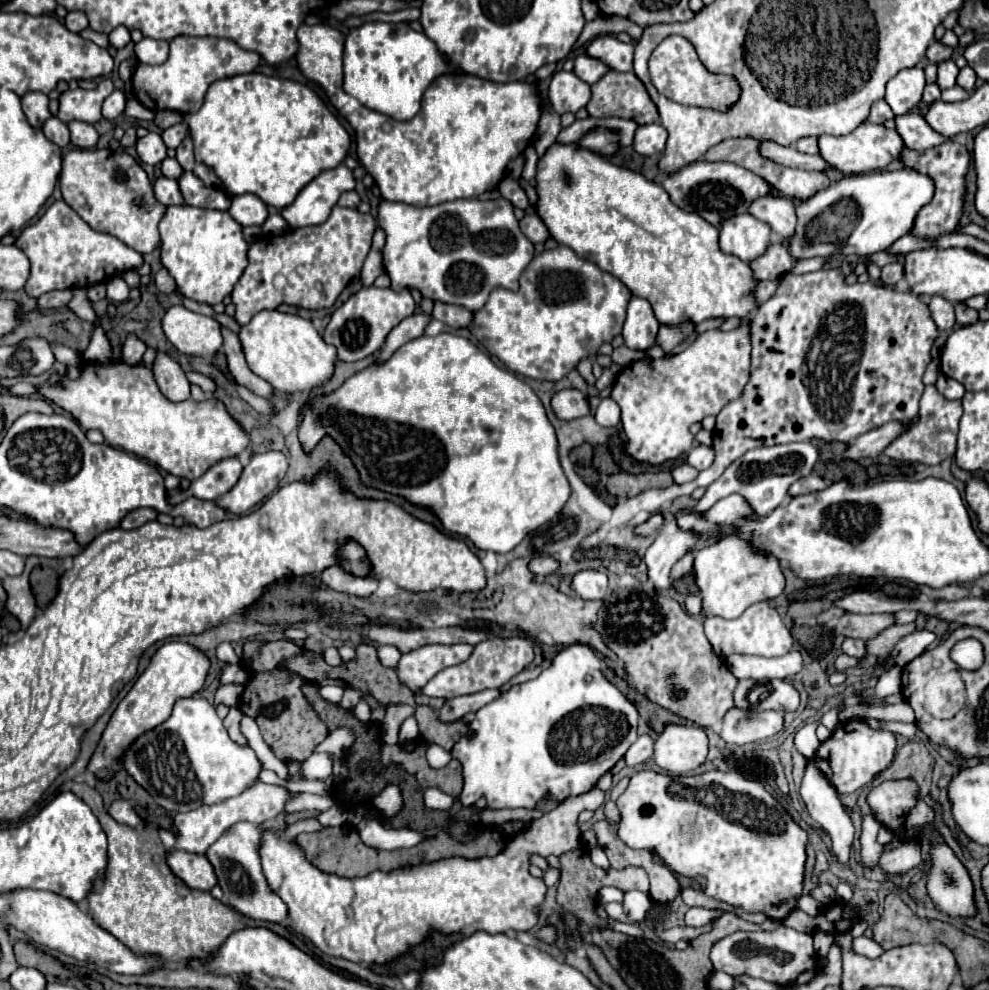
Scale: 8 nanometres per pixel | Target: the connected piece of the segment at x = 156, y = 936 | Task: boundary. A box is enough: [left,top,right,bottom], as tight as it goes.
[61,781,247,965]

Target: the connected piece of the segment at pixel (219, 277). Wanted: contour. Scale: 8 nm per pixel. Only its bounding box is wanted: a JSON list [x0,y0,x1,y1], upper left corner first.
[159,205,247,305]

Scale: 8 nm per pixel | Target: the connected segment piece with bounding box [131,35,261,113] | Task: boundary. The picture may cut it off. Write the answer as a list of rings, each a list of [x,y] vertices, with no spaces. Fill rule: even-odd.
[[[175,37],[169,41],[169,57],[161,65],[137,63],[131,83],[137,101],[151,111],[179,111],[195,113],[203,105],[203,97],[213,81],[233,77],[237,73],[251,73],[259,63],[259,53],[245,51],[229,39],[215,37]]]

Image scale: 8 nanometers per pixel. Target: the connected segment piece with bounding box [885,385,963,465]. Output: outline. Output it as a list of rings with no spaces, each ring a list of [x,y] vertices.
[[[933,385],[925,387],[925,393],[921,397],[921,407],[919,407],[919,421],[911,425],[903,435],[899,435],[885,449],[885,455],[897,461],[913,461],[913,463],[925,463],[925,465],[937,465],[943,459],[953,457],[961,415],[963,415],[961,401],[945,399]]]

